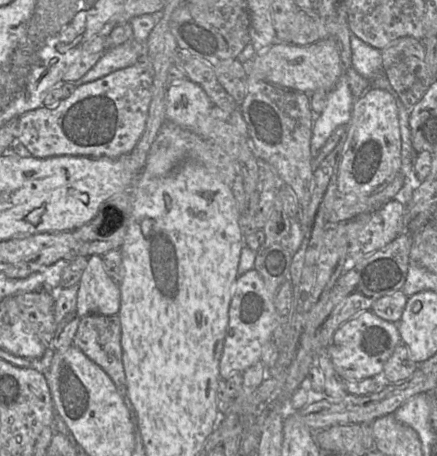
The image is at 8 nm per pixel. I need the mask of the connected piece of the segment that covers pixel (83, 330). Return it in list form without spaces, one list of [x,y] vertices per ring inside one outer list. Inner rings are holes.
[[[89,314],[80,319],[80,323],[73,339],[73,344],[79,348],[91,361],[100,366],[115,384],[118,393],[123,398],[129,409],[133,426],[138,425],[135,409],[130,401],[127,381],[124,371],[122,346],[121,346],[121,325],[118,315]]]

